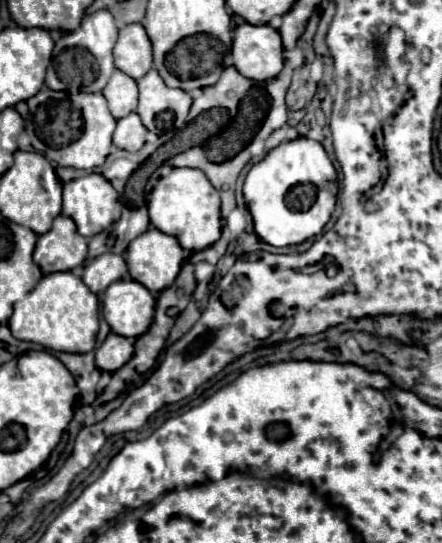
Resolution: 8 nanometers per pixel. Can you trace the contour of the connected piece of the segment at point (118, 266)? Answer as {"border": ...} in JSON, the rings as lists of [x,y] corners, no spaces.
{"border":[[[102,254],[94,258],[88,266],[84,266],[84,284],[94,292],[102,294],[112,282],[128,276],[128,268],[122,256],[118,254]]]}

